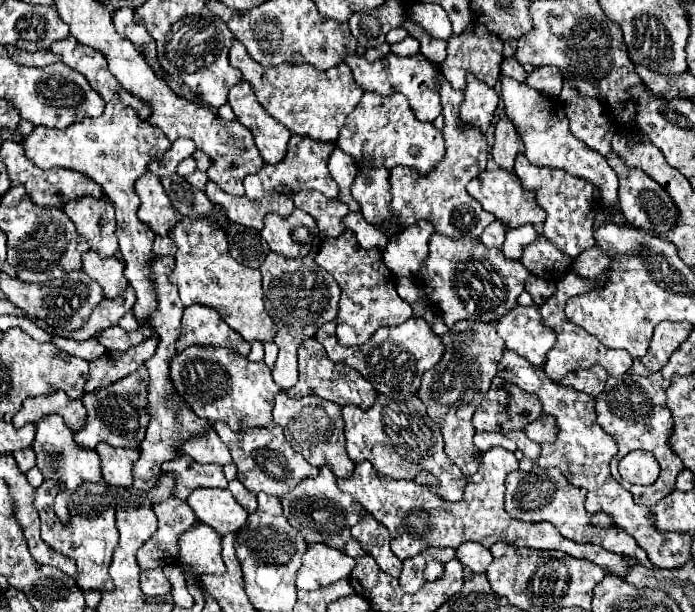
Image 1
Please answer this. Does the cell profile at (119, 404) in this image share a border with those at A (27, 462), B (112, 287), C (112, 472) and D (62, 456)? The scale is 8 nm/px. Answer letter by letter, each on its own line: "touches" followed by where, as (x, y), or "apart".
A: apart
B: apart
C: touches (115, 446)
D: touches (81, 445)

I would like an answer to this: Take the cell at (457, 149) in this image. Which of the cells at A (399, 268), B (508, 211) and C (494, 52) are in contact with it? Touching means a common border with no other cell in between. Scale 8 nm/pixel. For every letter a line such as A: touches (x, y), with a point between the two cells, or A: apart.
A: touches (424, 219)
B: touches (474, 197)
C: touches (449, 83)

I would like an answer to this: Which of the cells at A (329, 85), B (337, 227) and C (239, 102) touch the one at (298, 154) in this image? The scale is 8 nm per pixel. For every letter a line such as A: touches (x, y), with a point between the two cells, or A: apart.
A: touches (314, 139)
B: touches (318, 191)
C: touches (283, 157)

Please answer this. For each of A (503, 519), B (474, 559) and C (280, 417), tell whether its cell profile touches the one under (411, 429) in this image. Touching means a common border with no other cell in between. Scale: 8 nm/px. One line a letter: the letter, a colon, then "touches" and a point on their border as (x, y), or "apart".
A: touches (381, 473)
B: apart
C: touches (344, 437)

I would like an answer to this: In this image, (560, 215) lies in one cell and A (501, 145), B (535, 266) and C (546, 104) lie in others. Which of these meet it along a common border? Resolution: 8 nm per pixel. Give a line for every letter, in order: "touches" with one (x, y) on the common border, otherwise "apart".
A: touches (515, 159)
B: touches (556, 246)
C: touches (568, 173)

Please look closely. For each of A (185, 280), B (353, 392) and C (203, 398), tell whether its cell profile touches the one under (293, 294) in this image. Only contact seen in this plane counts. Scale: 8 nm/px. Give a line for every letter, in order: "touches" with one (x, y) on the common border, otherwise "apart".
A: touches (264, 306)
B: touches (297, 362)
C: touches (274, 380)

